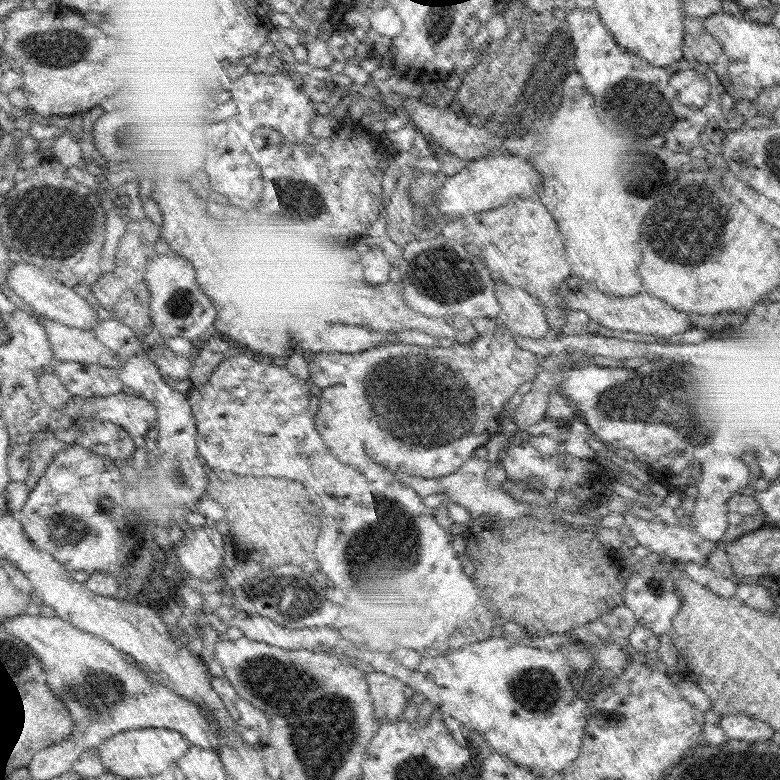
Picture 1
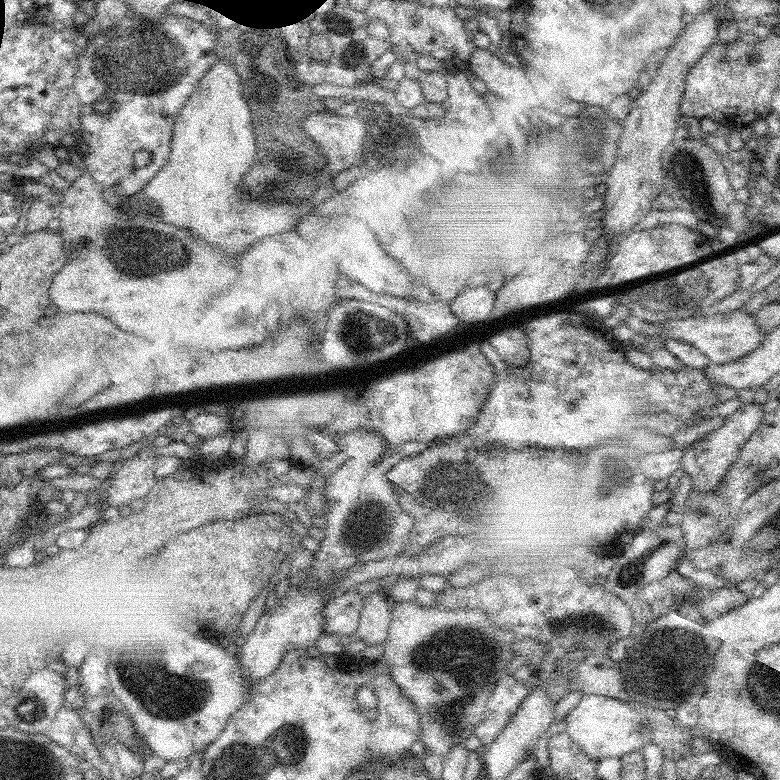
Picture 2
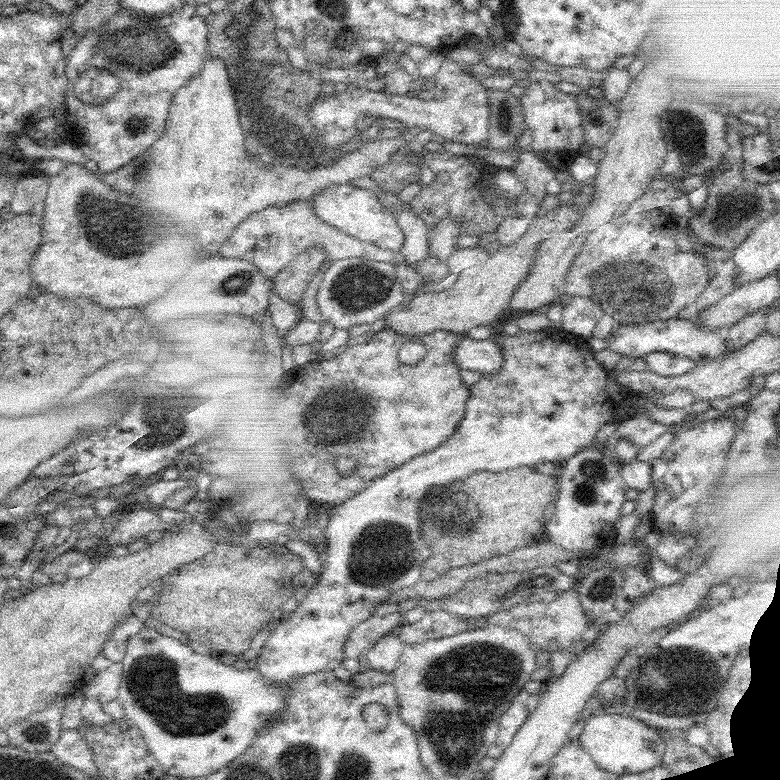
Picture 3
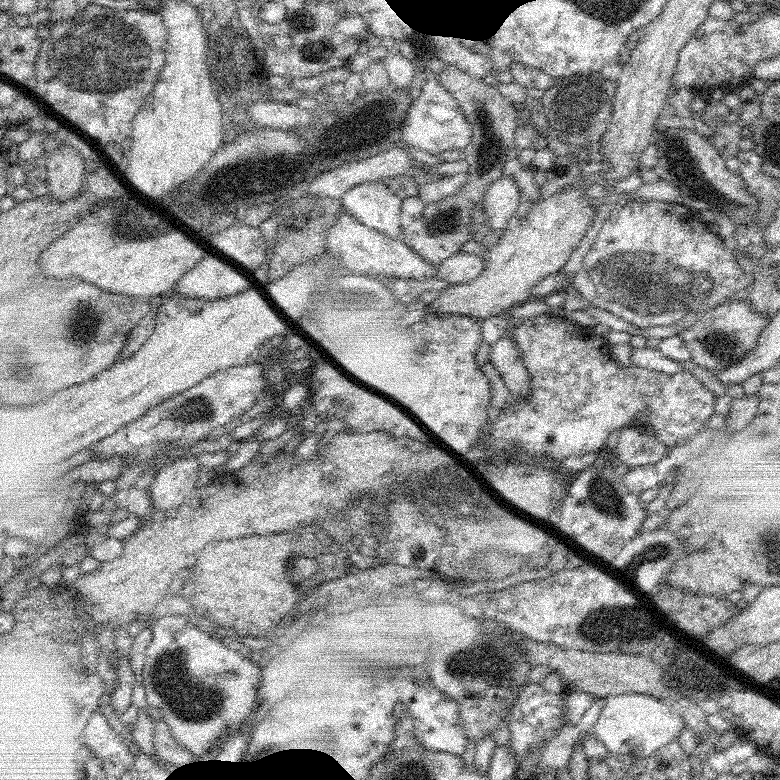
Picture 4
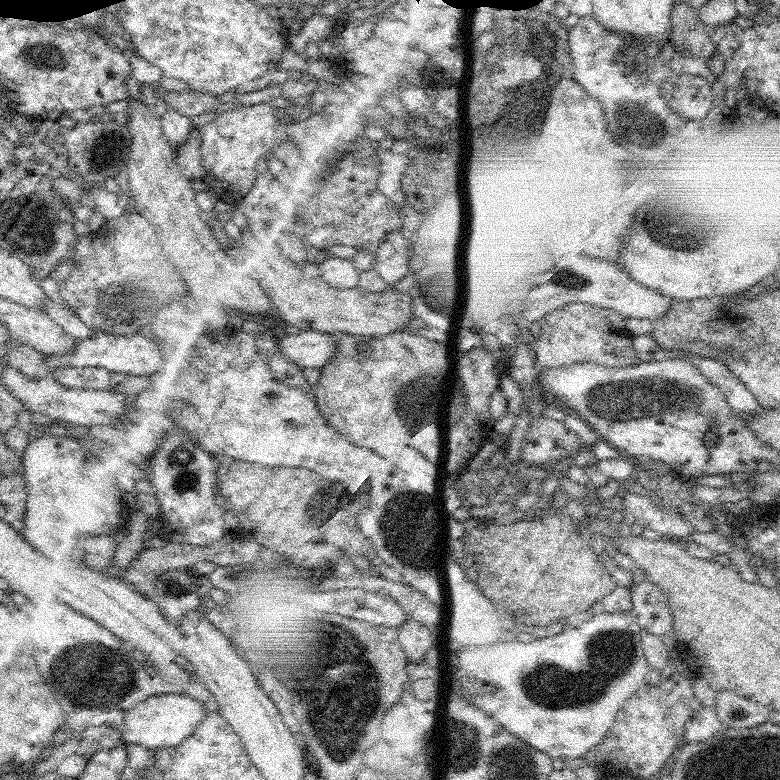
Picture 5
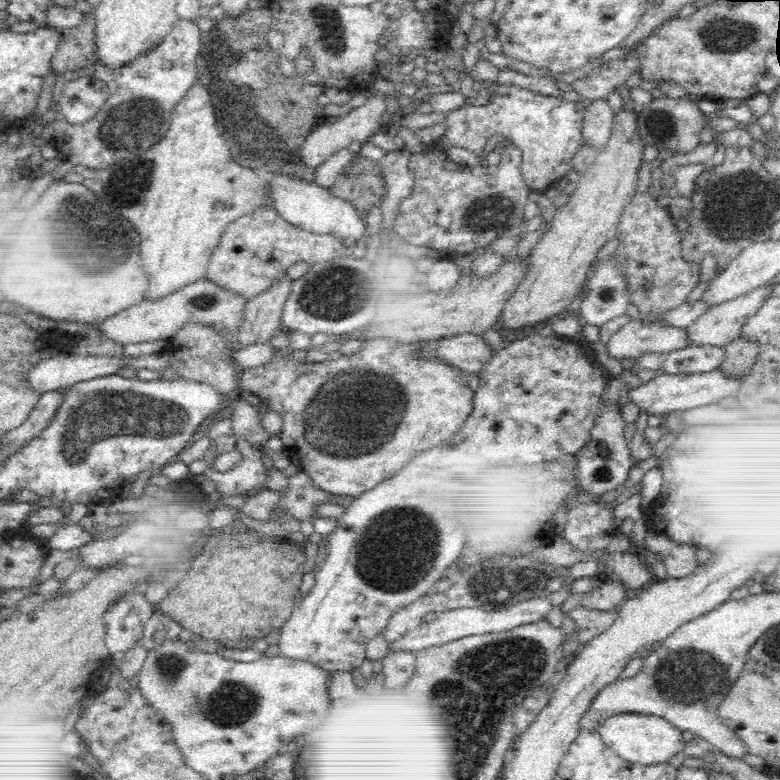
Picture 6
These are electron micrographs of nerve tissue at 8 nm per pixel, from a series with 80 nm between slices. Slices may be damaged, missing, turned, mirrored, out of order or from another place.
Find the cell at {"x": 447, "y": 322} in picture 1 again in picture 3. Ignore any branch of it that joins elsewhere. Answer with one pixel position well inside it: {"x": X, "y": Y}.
{"x": 482, "y": 289}

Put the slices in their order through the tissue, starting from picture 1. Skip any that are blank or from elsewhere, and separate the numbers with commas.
1, 6, 5, 3, 2, 4

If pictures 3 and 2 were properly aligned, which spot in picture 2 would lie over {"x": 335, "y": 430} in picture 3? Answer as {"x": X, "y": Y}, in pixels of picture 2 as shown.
{"x": 351, "y": 406}

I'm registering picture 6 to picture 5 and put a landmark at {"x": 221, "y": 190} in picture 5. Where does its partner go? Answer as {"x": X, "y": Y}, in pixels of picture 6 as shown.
{"x": 553, "y": 171}

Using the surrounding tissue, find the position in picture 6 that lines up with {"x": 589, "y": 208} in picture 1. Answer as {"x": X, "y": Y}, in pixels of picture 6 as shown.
{"x": 185, "y": 223}

